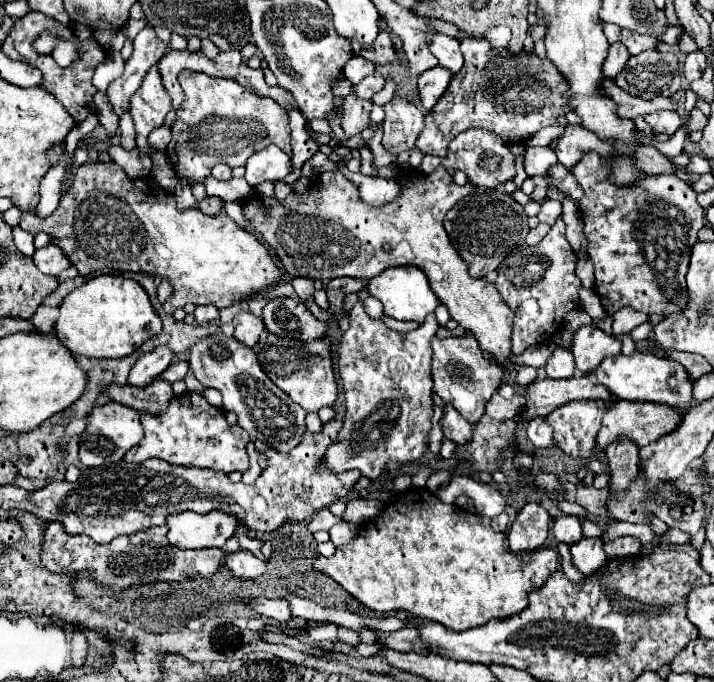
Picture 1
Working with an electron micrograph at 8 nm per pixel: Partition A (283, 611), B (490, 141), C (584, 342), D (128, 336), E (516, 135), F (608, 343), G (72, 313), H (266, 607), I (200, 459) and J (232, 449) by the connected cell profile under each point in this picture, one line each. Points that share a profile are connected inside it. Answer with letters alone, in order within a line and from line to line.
A H
B
C F
D G
E
I J

